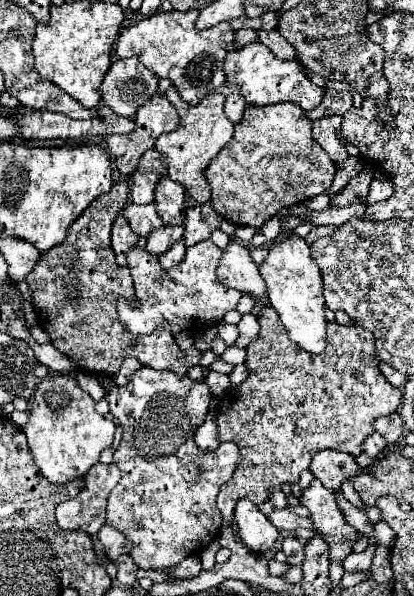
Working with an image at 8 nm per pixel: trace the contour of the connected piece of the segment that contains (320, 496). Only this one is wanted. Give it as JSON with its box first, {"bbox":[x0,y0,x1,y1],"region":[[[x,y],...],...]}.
{"bbox":[301,479,361,561],"region":[[[313,479],[313,483],[303,489],[301,505],[305,505],[311,511],[311,519],[315,523],[315,531],[321,533],[329,545],[329,555],[333,561],[343,561],[355,545],[355,541],[361,537],[355,527],[351,527],[347,521],[343,521],[343,511],[337,505],[335,493],[319,479]]]}

